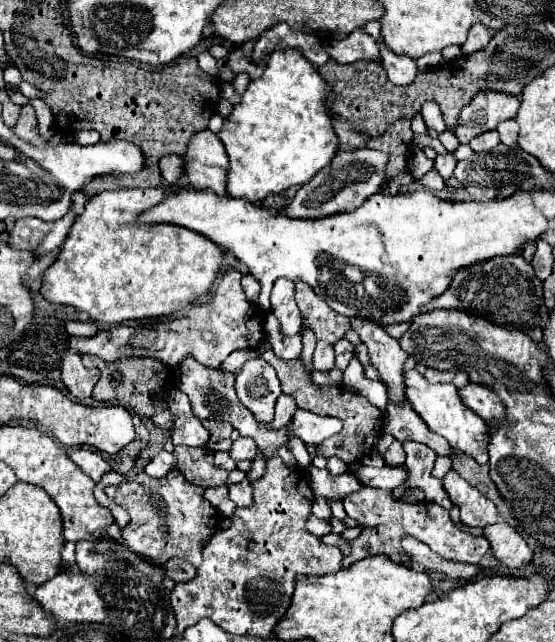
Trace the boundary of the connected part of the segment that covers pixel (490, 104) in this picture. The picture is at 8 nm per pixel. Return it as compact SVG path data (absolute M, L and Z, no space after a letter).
M484 91L460 111L460 125L454 129L454 133L458 135L460 143L468 143L472 137L496 129L500 121L514 119L518 107L520 101L516 97L496 91Z

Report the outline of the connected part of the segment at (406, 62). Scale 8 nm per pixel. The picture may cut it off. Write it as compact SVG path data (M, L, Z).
M378 39L378 47L380 47L380 57L384 71L388 73L388 79L394 85L408 85L412 83L412 79L416 77L416 63L412 57L408 55L396 55L392 51L388 51L388 47L384 47L384 41Z

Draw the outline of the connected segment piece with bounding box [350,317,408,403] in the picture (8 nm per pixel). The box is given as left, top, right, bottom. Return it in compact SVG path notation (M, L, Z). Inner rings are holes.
M352 317L350 323L368 347L372 365L380 371L380 381L388 385L388 397L400 403L404 399L404 361L408 355L402 351L398 339L390 337L386 327L372 319Z

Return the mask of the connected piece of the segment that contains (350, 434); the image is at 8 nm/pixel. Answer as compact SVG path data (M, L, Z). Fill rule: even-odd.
M264 351L262 357L276 369L278 373L278 379L282 383L282 391L292 395L296 399L296 405L300 409L306 409L306 411L312 411L316 415L330 415L330 417L338 417L342 421L346 421L346 427L342 433L326 439L324 443L320 443L316 449L318 449L318 455L322 455L324 459L328 457L338 457L342 459L346 465L352 465L356 463L354 459L360 459L364 453L368 453L376 441L376 435L380 435L382 431L382 411L378 407L374 407L364 395L360 393L354 393L342 385L338 387L318 387L314 381L312 381L312 371L306 369L306 365L302 363L302 359L294 359L294 361L286 361L286 359L280 359L274 355L274 351Z

